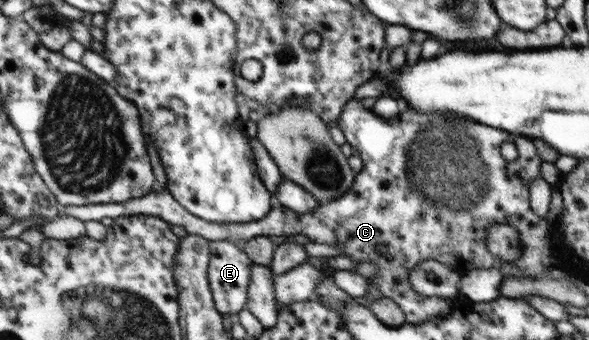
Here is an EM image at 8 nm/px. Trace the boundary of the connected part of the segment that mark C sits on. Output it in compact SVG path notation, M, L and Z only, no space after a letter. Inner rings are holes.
M353 98L343 107L338 126L347 139L347 146L354 146L363 159L363 168L355 177L352 187L339 199L319 205L311 213L297 213L292 209L273 204L272 209L263 219L249 223L209 223L190 214L180 203L173 199L167 190L151 191L144 197L135 198L124 203L98 203L88 206L61 206L64 216L86 221L101 221L104 218L120 218L130 215L152 215L168 224L181 226L191 235L200 235L209 242L226 240L242 245L252 237L268 236L306 236L311 242L332 246L346 246L343 255L350 257L356 264L370 262L376 266L378 273L369 278L371 284L379 287L383 297L393 299L405 313L406 321L417 324L433 317L444 317L451 312L451 305L447 298L420 295L408 283L408 273L422 261L438 261L442 265L463 267L466 270L481 268L498 270L517 267L522 274L532 278L540 277L548 272L548 268L557 264L557 257L551 250L551 225L546 219L540 219L530 208L529 185L540 174L542 160L536 152L532 139L520 134L513 134L497 127L482 125L472 119L456 121L446 115L432 115L432 112L419 112L410 106L393 116L375 114L372 109L362 107L362 100ZM502 143L514 143L518 150L518 157L507 161L500 154ZM508 223L512 229L518 231L522 245L521 256L514 262L502 262L485 248L484 235L494 225Z

